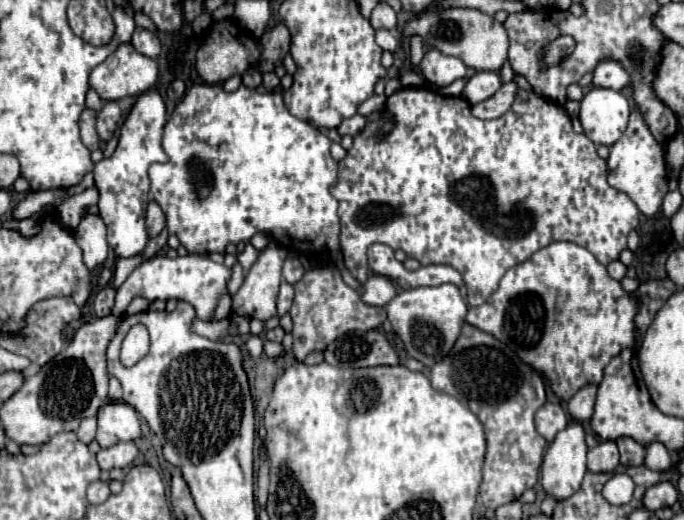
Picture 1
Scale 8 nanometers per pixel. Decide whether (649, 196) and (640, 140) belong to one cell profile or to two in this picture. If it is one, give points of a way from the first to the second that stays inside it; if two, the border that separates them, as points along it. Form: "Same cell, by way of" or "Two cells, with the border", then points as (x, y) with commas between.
Same cell, by way of (640, 168)

